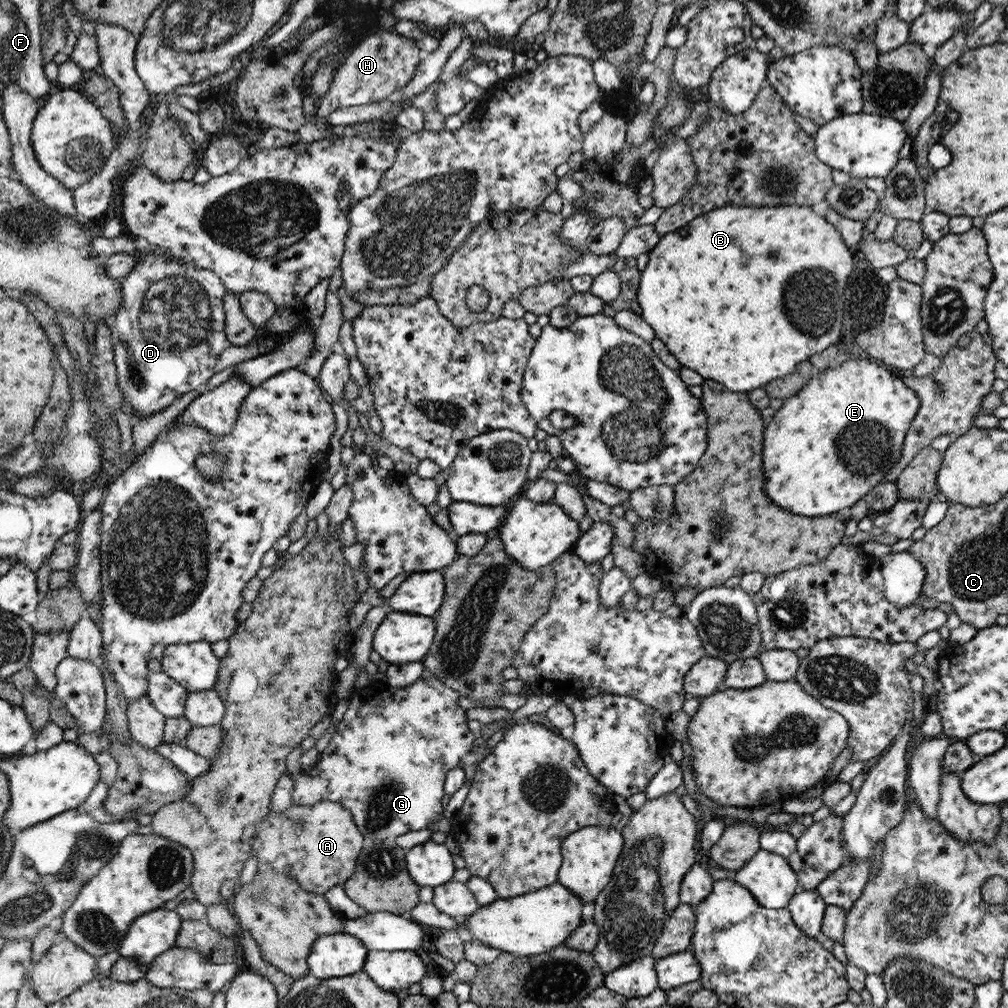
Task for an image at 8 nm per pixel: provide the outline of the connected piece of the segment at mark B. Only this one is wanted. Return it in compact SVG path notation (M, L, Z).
M724 206L694 218L688 225L674 232L661 235L658 244L648 253L649 261L641 272L637 290L641 318L654 330L656 337L678 358L682 367L694 370L705 380L716 380L734 392L746 393L764 387L780 376L794 372L794 366L812 354L818 354L832 346L840 338L843 324L844 291L846 279L853 269L853 256L841 234L825 217L820 217L810 206L784 206L784 208L746 208Z

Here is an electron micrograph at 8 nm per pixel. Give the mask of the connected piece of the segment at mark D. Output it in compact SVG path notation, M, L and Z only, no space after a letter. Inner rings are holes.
M147 249L136 258L136 268L123 277L122 305L112 320L112 340L120 387L137 418L146 418L168 408L182 394L203 388L218 372L271 352L277 346L280 335L273 333L247 346L237 347L230 342L225 306L225 294L230 289L214 271L174 262L167 256L147 252Z

